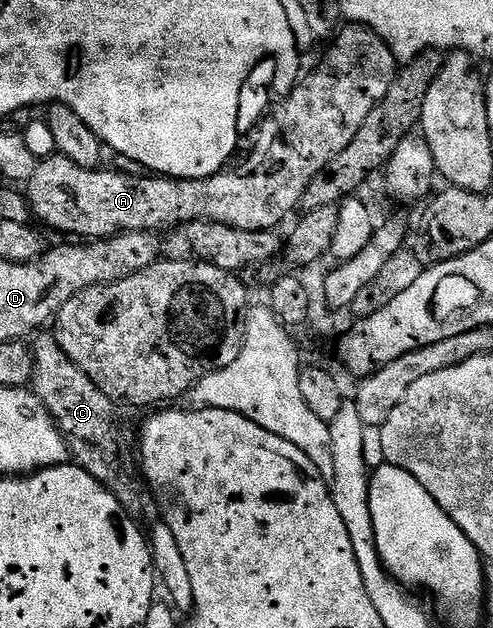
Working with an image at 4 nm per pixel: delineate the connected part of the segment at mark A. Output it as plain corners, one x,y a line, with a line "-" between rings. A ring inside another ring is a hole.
359,22
345,28
346,25
329,41
330,49
315,66
314,73
303,75
290,95
277,105
279,108
259,126
254,145
243,160
235,159
216,174
199,180
175,180
157,174
138,177
129,176
126,172
105,172
102,166
78,166
72,158
61,154
48,156
36,166
36,174
32,174
24,188
31,213
39,220
37,223
47,224
58,232
67,232
70,235
67,237
89,238
91,241
105,240
117,232
162,234
165,228
174,228
177,224
185,226
194,220
211,220
240,230
268,232
277,229
277,224
284,223
294,211
299,211
312,178
326,171
336,154
342,153
348,142
360,134
360,126
364,126
368,114
372,114
384,94
388,94
388,86
392,86
394,77
398,75
399,61
394,61
394,52
386,45
389,43
376,35
373,27

